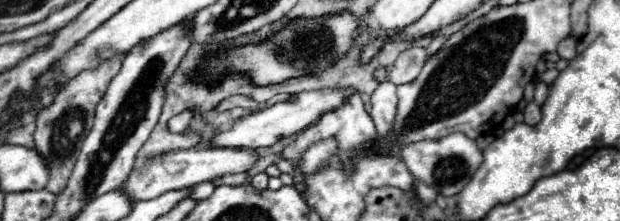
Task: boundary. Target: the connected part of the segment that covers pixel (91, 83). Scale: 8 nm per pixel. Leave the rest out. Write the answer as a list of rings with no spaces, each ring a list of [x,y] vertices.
[[[112,57],[112,61],[104,61],[104,65],[100,65],[100,69],[88,69],[88,73],[80,73],[80,77],[76,77],[76,81],[68,81],[68,85],[64,85],[64,89],[60,89],[60,93],[56,95],[52,105],[38,115],[36,151],[44,157],[44,161],[48,165],[50,179],[48,179],[46,189],[50,193],[58,195],[66,187],[72,167],[76,163],[78,151],[82,147],[82,141],[84,141],[88,129],[92,129],[94,109],[96,109],[102,93],[106,91],[110,79],[120,71],[120,65],[122,65],[122,57]]]

